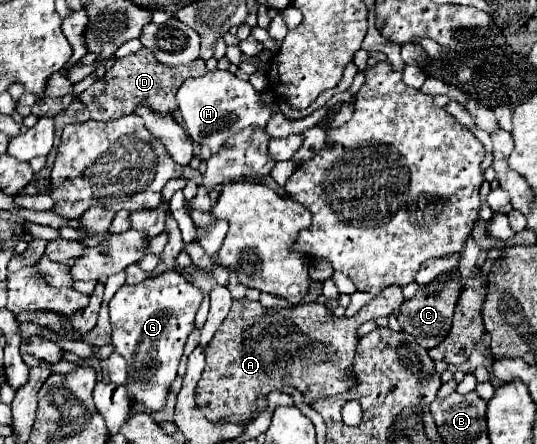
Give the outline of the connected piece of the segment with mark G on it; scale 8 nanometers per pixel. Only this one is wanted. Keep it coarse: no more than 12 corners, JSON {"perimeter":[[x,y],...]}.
{"perimeter":[[177,271],[121,285],[113,347],[161,411],[203,301]]}

